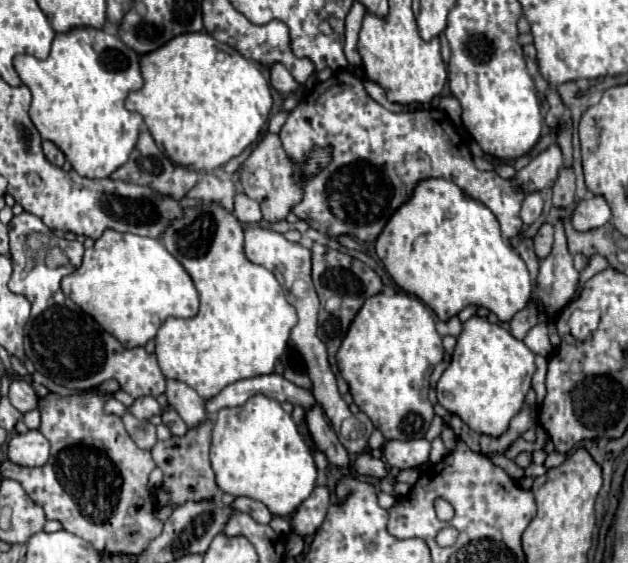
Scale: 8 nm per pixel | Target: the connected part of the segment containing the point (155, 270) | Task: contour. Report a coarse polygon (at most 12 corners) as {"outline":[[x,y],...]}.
{"outline":[[106,229],[60,283],[126,349],[198,291],[152,237]]}

